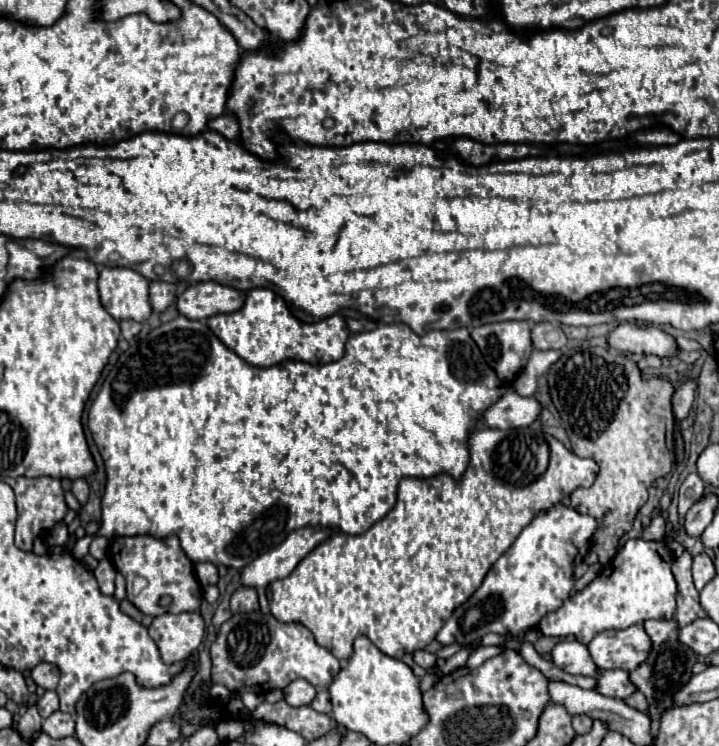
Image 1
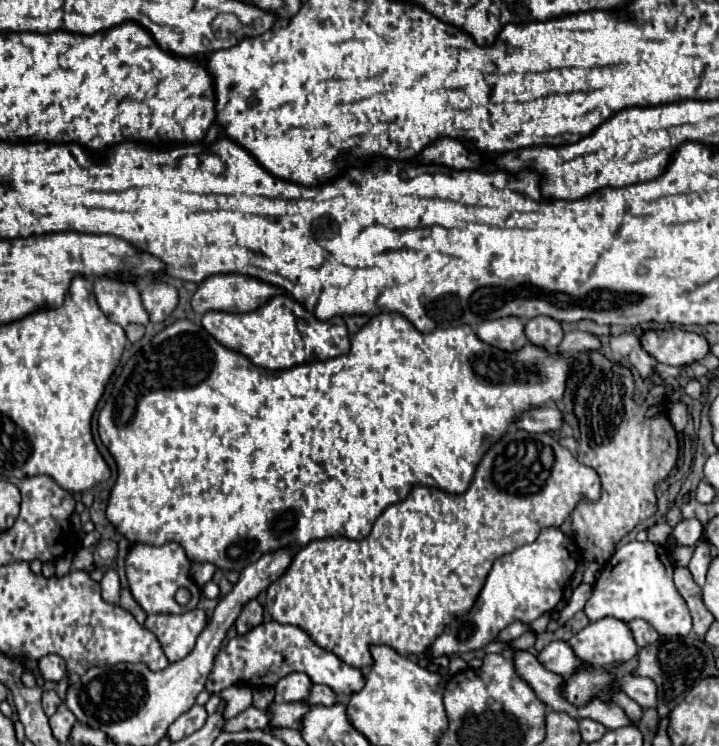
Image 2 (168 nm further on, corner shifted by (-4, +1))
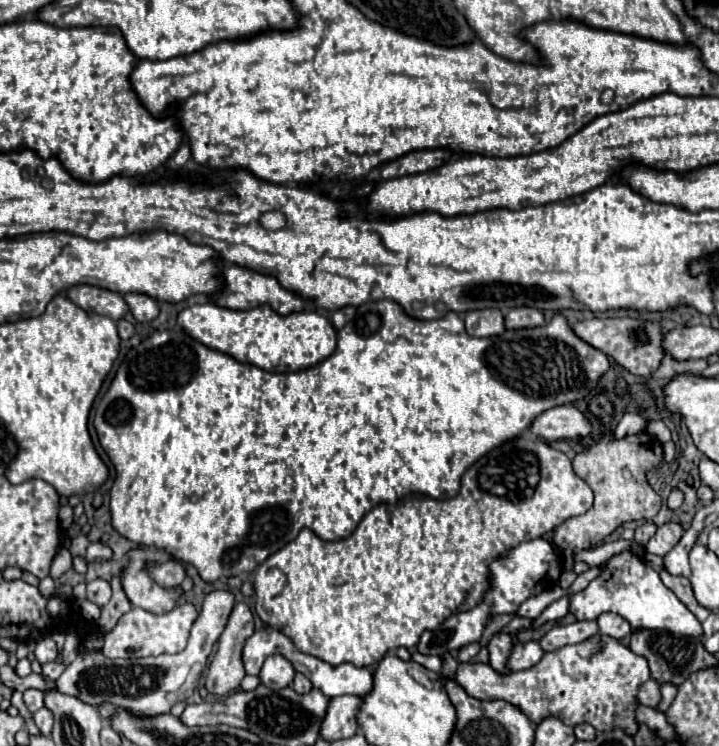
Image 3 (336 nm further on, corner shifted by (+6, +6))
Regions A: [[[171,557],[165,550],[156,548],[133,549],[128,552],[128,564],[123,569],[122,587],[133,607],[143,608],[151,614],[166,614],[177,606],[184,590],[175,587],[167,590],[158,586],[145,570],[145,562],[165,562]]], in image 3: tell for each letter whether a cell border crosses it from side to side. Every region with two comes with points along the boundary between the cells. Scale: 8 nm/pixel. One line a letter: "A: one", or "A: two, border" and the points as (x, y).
A: one

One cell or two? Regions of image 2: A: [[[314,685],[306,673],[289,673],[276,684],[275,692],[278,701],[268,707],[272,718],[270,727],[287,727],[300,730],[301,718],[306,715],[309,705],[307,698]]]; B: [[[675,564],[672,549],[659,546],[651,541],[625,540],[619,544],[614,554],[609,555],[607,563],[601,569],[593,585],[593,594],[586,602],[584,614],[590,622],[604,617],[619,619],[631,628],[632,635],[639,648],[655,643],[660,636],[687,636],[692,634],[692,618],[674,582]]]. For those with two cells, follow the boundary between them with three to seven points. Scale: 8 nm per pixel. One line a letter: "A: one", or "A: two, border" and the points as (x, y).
A: two, border (279, 700), (286, 702), (304, 701), (306, 703)
B: two, border (625, 623), (632, 618), (643, 618), (660, 635)

